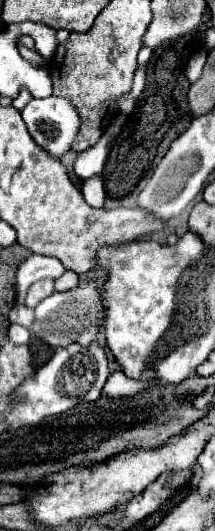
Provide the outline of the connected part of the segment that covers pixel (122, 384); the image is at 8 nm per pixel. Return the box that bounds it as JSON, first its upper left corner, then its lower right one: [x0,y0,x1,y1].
[103,370,155,398]

